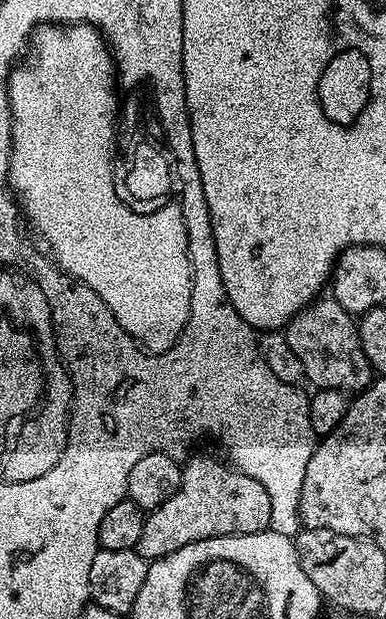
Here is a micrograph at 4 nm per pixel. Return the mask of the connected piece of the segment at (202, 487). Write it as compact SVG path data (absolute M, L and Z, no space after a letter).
M197 455L194 459L184 460L181 469L181 484L179 489L163 505L145 516L143 533L139 536L136 551L144 559L150 561L162 559L175 549L183 549L183 545L191 545L195 541L207 541L211 537L227 537L228 535L246 535L269 530L271 521L271 497L267 497L267 489L255 481L255 477L247 477L247 473L238 471L228 462L220 463L217 459L208 459L205 455Z

